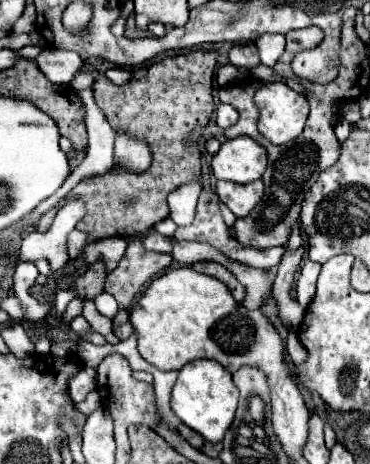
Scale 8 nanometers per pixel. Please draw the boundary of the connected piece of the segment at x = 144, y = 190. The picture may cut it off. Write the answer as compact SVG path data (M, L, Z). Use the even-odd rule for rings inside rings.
M194 50L188 54L166 56L146 68L134 70L132 80L124 86L112 84L106 76L96 80L94 98L104 116L108 116L110 126L114 130L122 128L124 132L146 140L152 148L154 162L144 174L130 174L112 168L102 176L82 180L66 196L66 200L84 200L86 204L86 216L76 226L78 230L90 232L94 240L108 236L134 236L168 218L170 208L166 196L200 174L200 150L186 148L184 138L194 126L202 124L204 118L212 116L214 68L216 52ZM126 198L134 198L130 208L124 206Z

